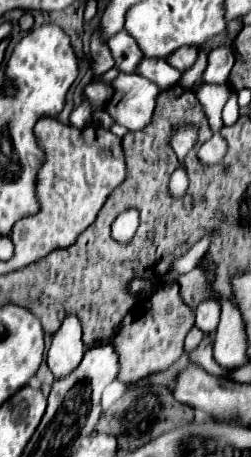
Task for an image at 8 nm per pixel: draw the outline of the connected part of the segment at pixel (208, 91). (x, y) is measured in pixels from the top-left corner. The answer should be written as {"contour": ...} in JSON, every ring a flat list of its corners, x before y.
{"contour":[[202,78,199,79,196,83,198,85,194,85,192,91,194,91,194,95,198,97,198,101,204,107,210,129,214,133,218,133,220,127,222,127,222,107,224,107,224,103,228,99,230,87,228,85,206,85,206,83,202,82]]}

